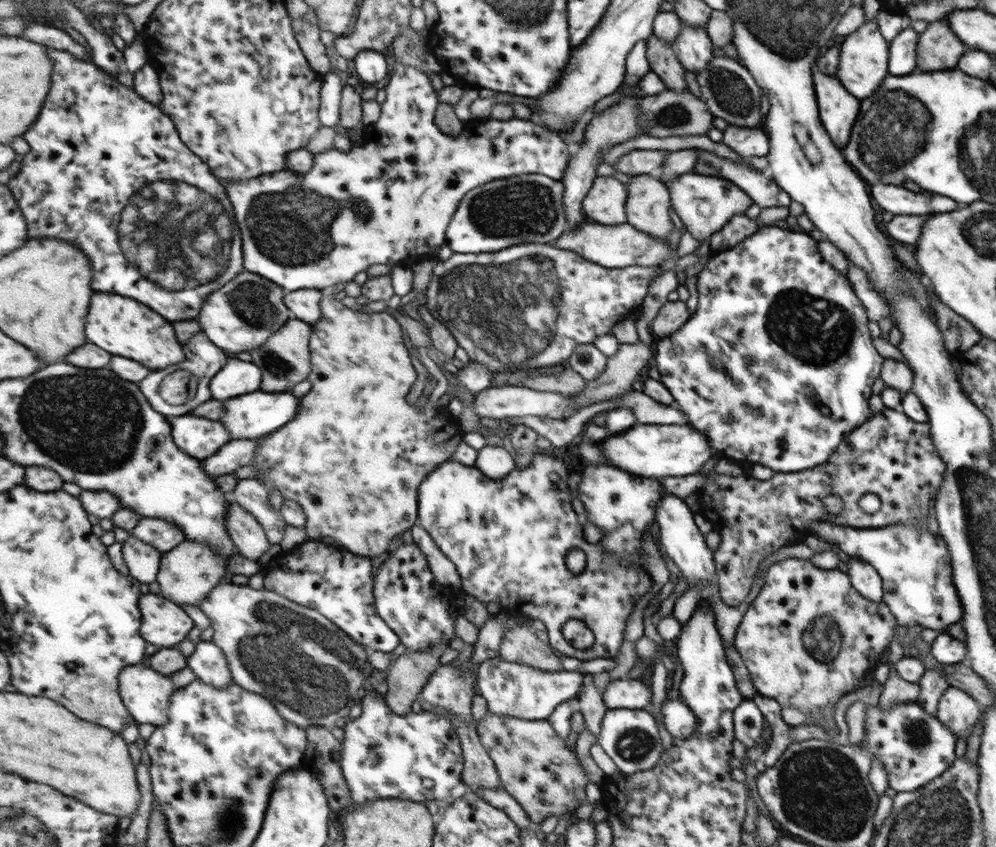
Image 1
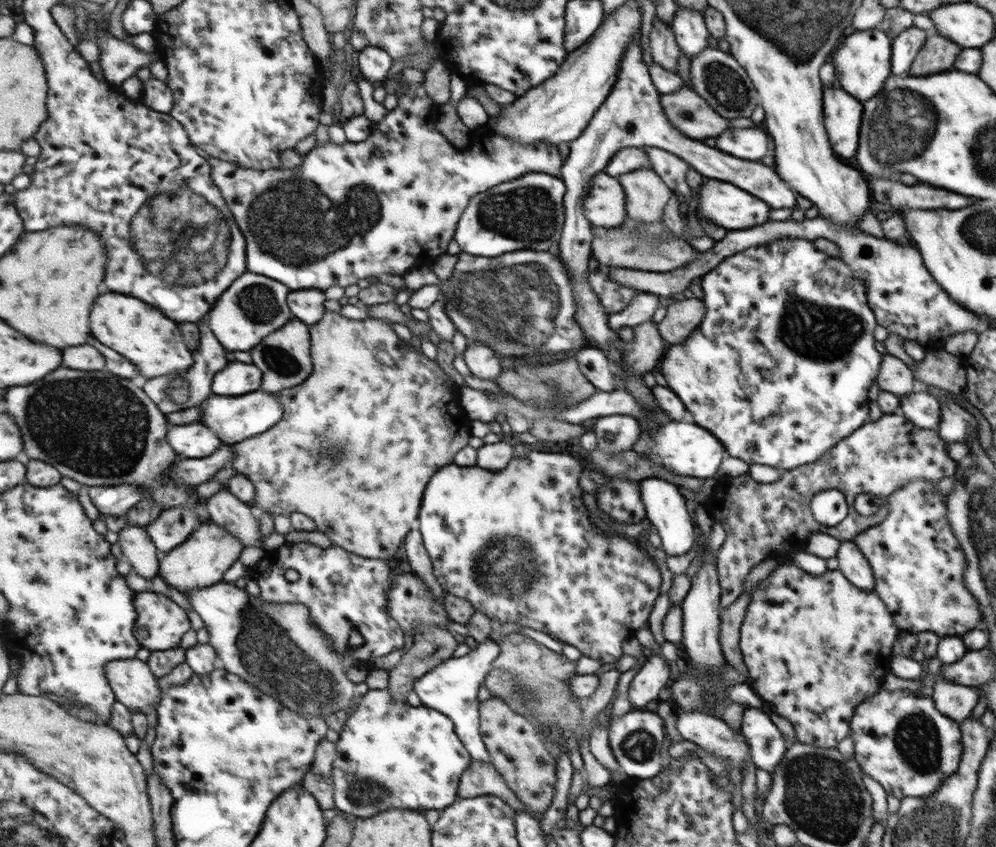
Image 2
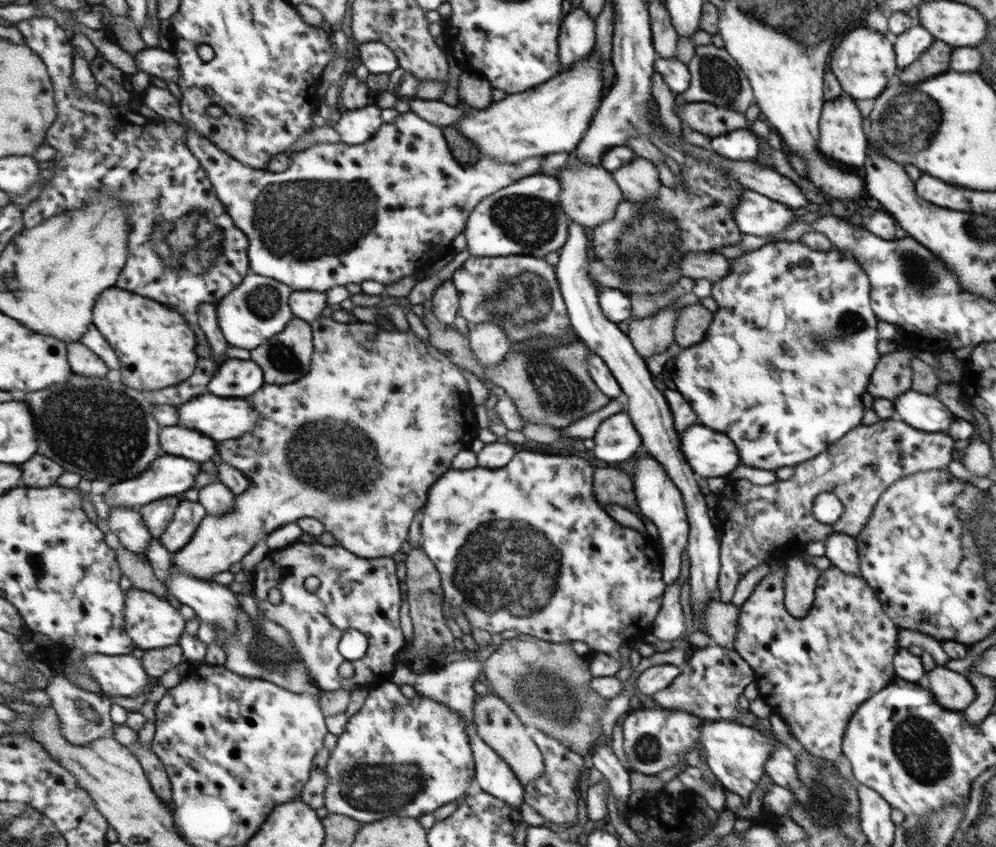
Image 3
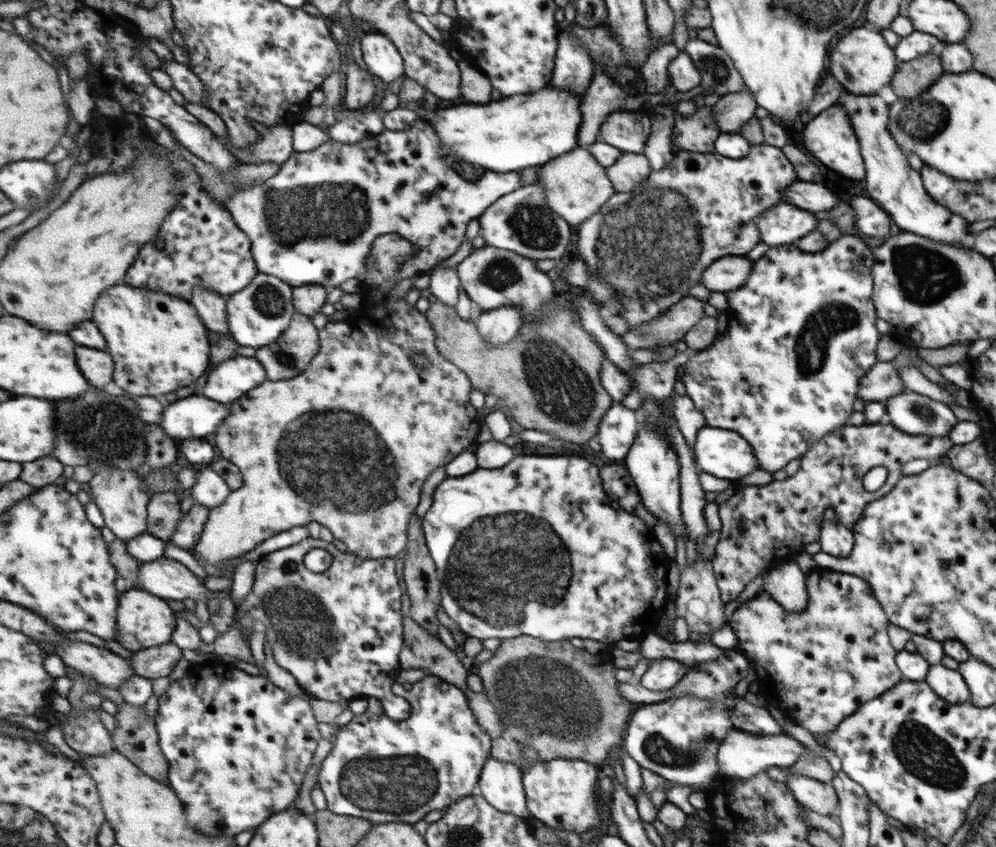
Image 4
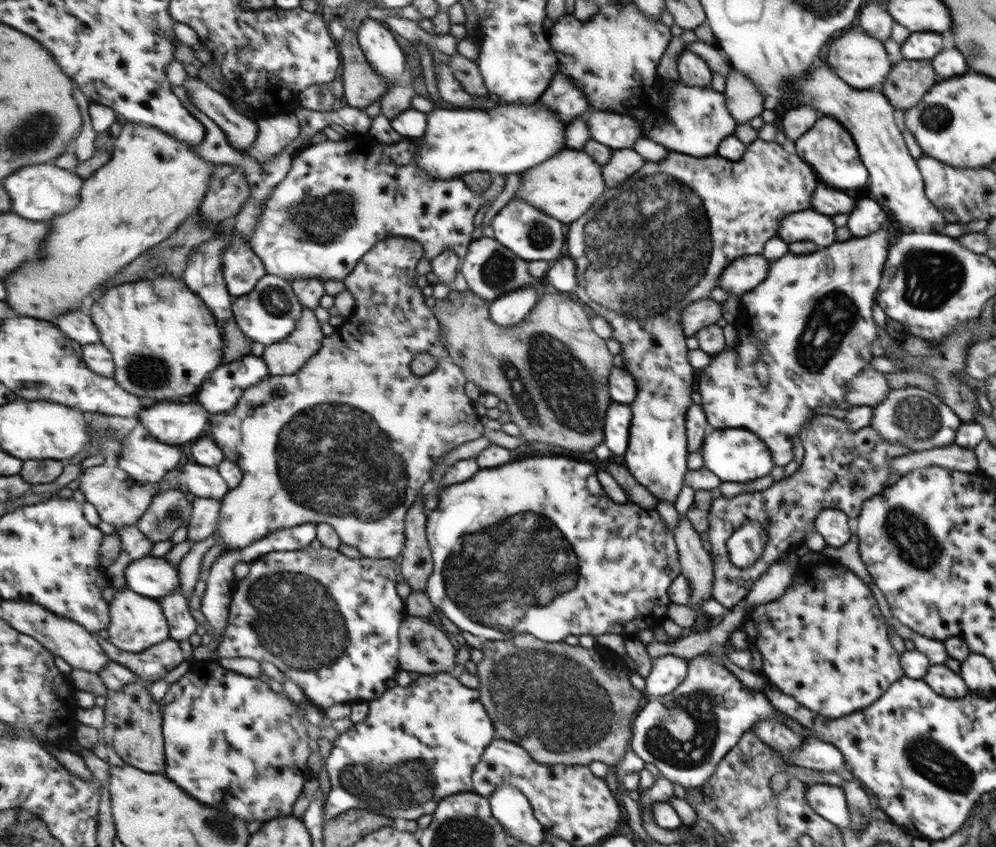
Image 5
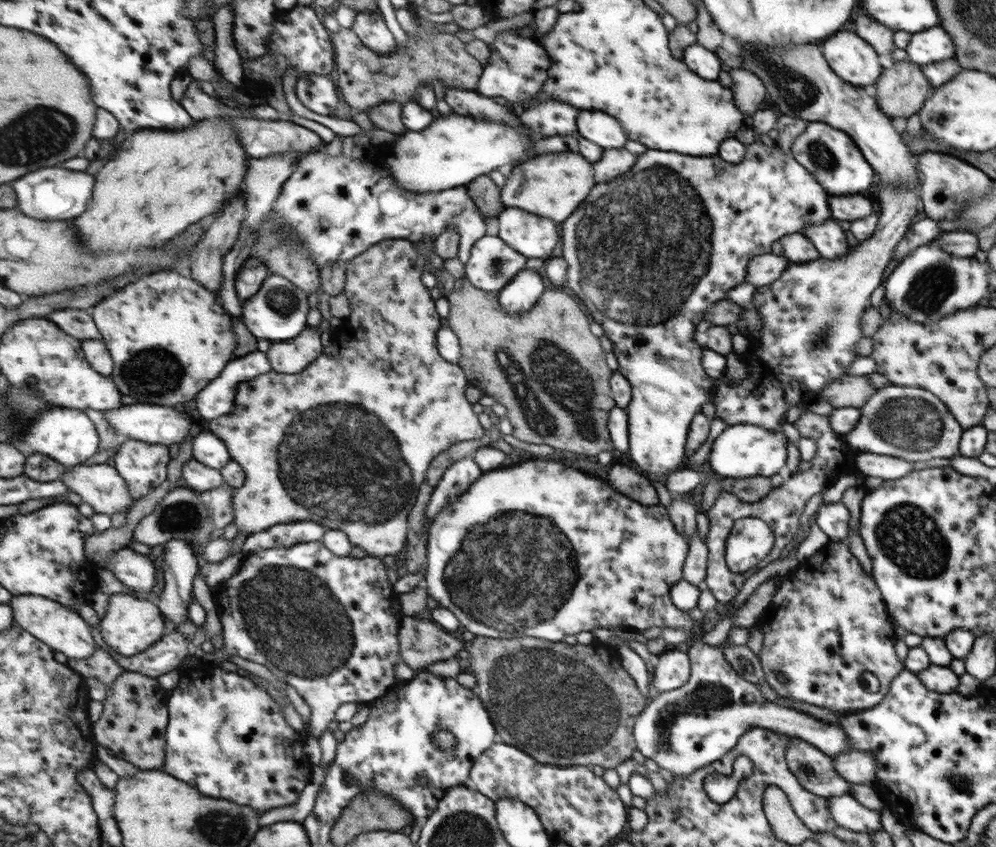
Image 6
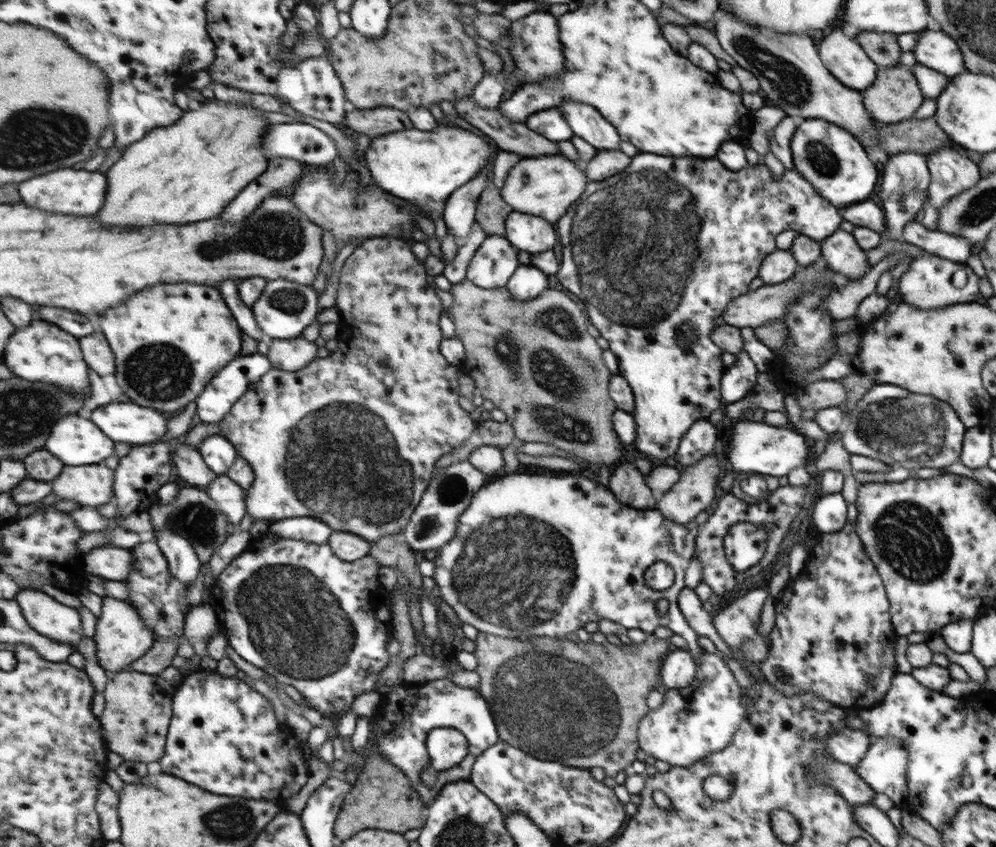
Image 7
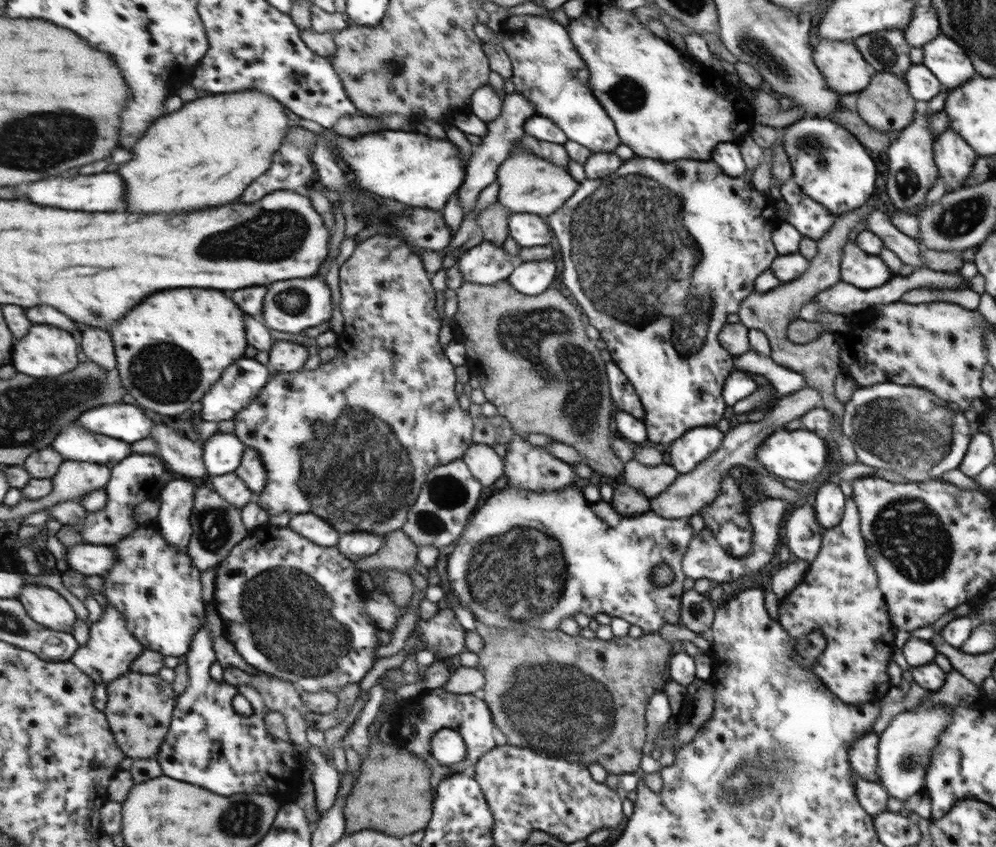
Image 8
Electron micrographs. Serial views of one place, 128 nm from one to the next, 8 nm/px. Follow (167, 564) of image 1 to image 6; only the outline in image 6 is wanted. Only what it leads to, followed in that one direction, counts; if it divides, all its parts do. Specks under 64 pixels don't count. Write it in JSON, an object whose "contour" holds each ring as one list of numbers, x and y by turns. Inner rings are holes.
{"contour":[[390,239,378,242,377,245,370,245,365,253,358,254,353,260,347,262,344,290,347,300,349,300,349,314,345,318,347,321,347,356,343,356,343,352,345,352,343,346,331,339,329,345,324,348,323,354,302,373,283,374,271,370,258,376,255,380,241,383,233,413,211,421,211,424,209,424,211,433,214,433,226,443,232,461,236,461,246,473,245,485,238,489,235,497,233,497,233,506,235,506,234,525,237,527,238,532,240,531,249,536,271,529,272,526,281,523,313,520,322,524,326,529,337,529,345,532,348,542,352,546,364,550,369,556,381,558,389,554,395,555,405,544,405,528,407,528,405,526,405,514,411,508,411,504,415,502,417,486,424,479,427,466,429,466,431,460,439,452,456,443,478,440,484,436,483,430,481,430,481,426,477,422,477,416,471,412,471,404,465,400,465,394,463,394,463,390,467,386,467,380,465,380,466,376,463,376,463,372,461,372,462,367,447,362,437,352,435,333,440,327,440,317,437,316,437,312,433,308,433,300,429,298,427,290,419,282,419,276,423,272,424,256,425,254,421,250,417,250,411,244,411,241]]}

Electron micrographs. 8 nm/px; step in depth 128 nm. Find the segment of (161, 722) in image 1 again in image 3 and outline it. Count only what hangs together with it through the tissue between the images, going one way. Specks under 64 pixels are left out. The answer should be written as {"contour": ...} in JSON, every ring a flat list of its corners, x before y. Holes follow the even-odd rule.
{"contour":[[91,654,86,663,106,696,131,698,143,694,145,686,153,681,142,659,129,654]]}

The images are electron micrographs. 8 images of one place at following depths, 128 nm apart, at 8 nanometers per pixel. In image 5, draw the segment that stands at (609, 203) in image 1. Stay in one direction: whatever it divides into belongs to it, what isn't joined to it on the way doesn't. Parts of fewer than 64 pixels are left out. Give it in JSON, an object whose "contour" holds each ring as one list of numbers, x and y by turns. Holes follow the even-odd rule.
{"contour":[[563,148,547,162,534,168,535,170,527,169,517,174,521,178,513,198,523,199,535,209,564,224,570,224,581,217,605,192,606,184,603,184,601,165,586,151]]}

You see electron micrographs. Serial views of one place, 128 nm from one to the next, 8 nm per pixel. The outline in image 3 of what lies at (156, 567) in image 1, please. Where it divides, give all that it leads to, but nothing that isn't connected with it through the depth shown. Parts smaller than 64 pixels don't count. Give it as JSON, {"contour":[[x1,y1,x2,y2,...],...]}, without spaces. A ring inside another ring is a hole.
{"contour":[[117,506,111,509,108,525,110,531,119,536,122,546,135,554,145,555,147,548,155,540,153,532,148,530,140,508]]}

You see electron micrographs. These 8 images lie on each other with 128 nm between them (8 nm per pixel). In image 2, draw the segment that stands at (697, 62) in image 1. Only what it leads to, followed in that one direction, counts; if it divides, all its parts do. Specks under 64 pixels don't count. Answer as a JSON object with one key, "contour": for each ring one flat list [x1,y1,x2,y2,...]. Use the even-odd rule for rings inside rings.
{"contour":[[677,8,669,26,678,50,683,52,689,61,694,60,707,47,710,34,704,25,702,12]]}

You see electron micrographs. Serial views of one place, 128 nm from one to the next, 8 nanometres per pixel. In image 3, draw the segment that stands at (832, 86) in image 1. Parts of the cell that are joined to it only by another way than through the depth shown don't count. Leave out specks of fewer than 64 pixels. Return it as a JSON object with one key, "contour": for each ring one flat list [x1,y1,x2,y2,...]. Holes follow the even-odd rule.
{"contour":[[841,94,827,102,823,103,821,120,818,122,821,136,819,137,818,149,822,151,823,156,835,160,838,166,845,169,858,168,865,160,865,148,868,142,865,142,865,134,861,130,861,114,855,108,855,104,849,100,849,96]]}

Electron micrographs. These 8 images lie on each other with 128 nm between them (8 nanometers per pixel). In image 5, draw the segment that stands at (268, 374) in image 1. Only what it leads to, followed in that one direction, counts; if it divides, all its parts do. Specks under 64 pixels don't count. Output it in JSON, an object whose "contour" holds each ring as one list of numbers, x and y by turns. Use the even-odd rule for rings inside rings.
{"contour":[[306,308,295,332,286,340,266,345,261,356,271,375,294,375,322,349,324,340,325,335,321,332,321,323,315,312]]}

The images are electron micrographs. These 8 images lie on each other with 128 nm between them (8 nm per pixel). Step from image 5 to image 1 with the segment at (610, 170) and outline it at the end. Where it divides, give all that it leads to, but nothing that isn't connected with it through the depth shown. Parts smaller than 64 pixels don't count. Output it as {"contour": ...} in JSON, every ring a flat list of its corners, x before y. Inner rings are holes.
{"contour":[[631,175,626,186,629,191,625,206,626,223,653,238,666,239,671,230,671,222,674,222,675,218,672,215,667,188,663,182,651,175]]}

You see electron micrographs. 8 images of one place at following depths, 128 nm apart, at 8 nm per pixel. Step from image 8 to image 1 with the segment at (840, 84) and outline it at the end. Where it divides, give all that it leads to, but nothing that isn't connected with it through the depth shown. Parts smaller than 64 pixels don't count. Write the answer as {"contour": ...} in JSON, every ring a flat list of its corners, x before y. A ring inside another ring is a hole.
{"contour":[[873,18,859,26,855,32,846,34,839,42,838,66,835,75,841,83,850,91,855,98,867,98,874,93,874,90,885,80,889,65,887,63,887,42,883,40,882,33,878,29,878,23]]}

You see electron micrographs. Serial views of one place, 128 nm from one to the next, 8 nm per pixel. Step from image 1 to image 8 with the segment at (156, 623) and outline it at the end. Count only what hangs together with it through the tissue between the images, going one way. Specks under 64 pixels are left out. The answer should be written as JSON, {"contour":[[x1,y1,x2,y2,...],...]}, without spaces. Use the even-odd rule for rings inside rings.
{"contour":[[107,605,101,621,93,623,90,628,91,637,89,642,83,648,79,648,79,654,75,654,75,658,71,658,71,662,93,677,97,685,118,680,125,674,129,674,134,662,147,649,131,633,130,627,127,626,126,615,123,614,123,611,117,610,115,606]]}

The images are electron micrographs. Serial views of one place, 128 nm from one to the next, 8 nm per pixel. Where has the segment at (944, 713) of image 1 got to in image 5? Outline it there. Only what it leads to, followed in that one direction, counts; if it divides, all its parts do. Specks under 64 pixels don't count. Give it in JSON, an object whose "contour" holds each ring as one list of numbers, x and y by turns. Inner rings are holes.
{"contour":[[944,664,930,665,923,682,931,687,931,690,947,698,961,698,970,694,961,676,951,672]]}

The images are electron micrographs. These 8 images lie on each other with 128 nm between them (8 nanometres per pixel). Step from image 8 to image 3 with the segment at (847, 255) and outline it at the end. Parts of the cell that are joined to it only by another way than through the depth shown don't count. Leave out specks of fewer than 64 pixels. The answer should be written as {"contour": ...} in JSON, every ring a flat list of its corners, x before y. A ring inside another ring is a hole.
{"contour":[[752,190,743,192,738,198,738,208,735,208,735,223,744,236,755,235,765,237,779,233,789,223,799,220,793,209,787,208]]}

